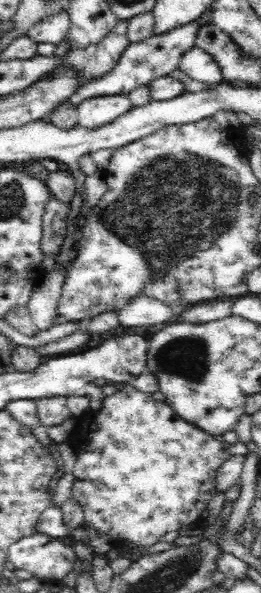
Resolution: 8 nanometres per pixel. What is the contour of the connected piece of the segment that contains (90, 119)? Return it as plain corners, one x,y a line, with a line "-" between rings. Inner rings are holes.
106,94
104,97
96,97
80,103
77,107
77,116
79,124
84,126
84,129
94,131
94,129
110,123
132,108
126,94

